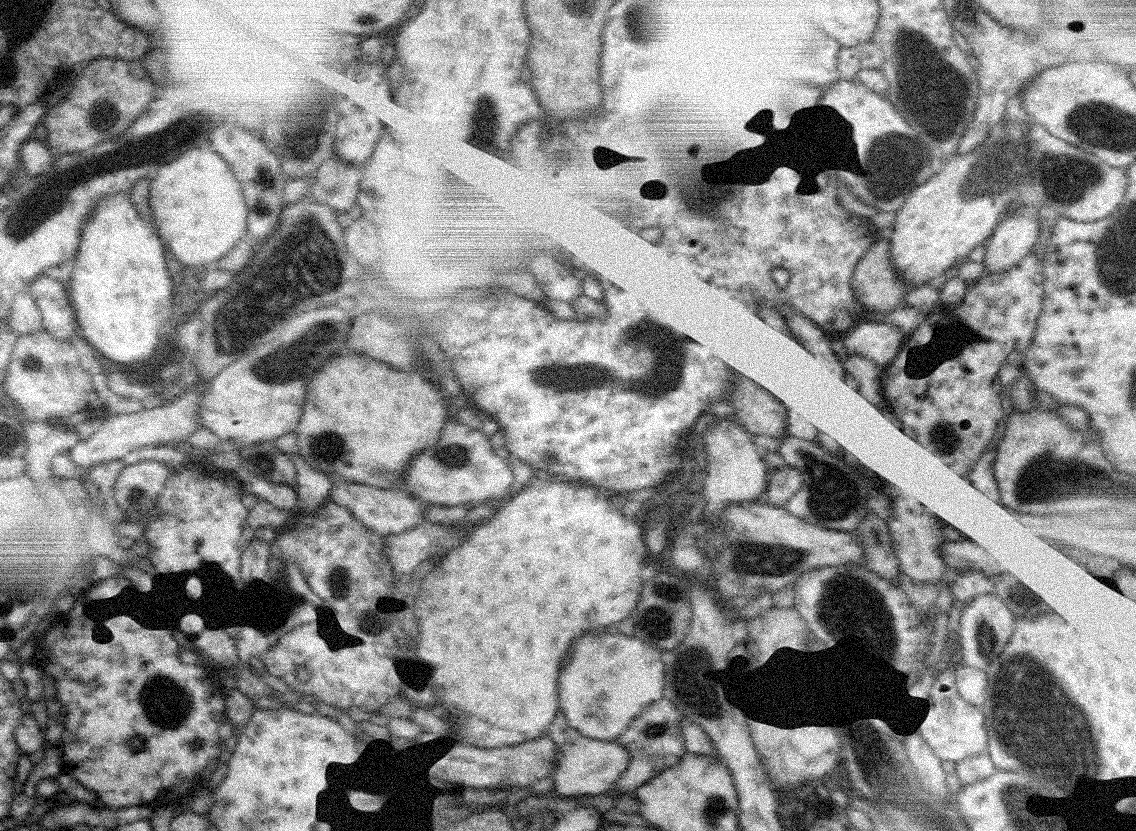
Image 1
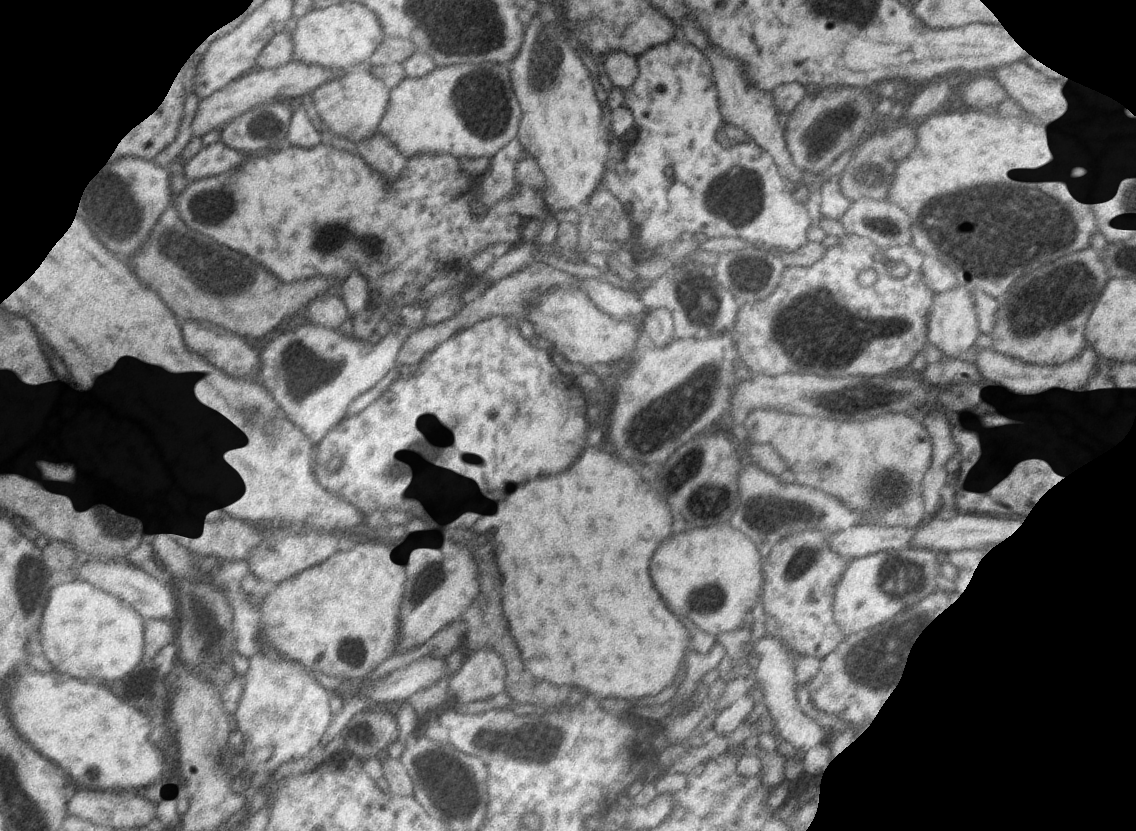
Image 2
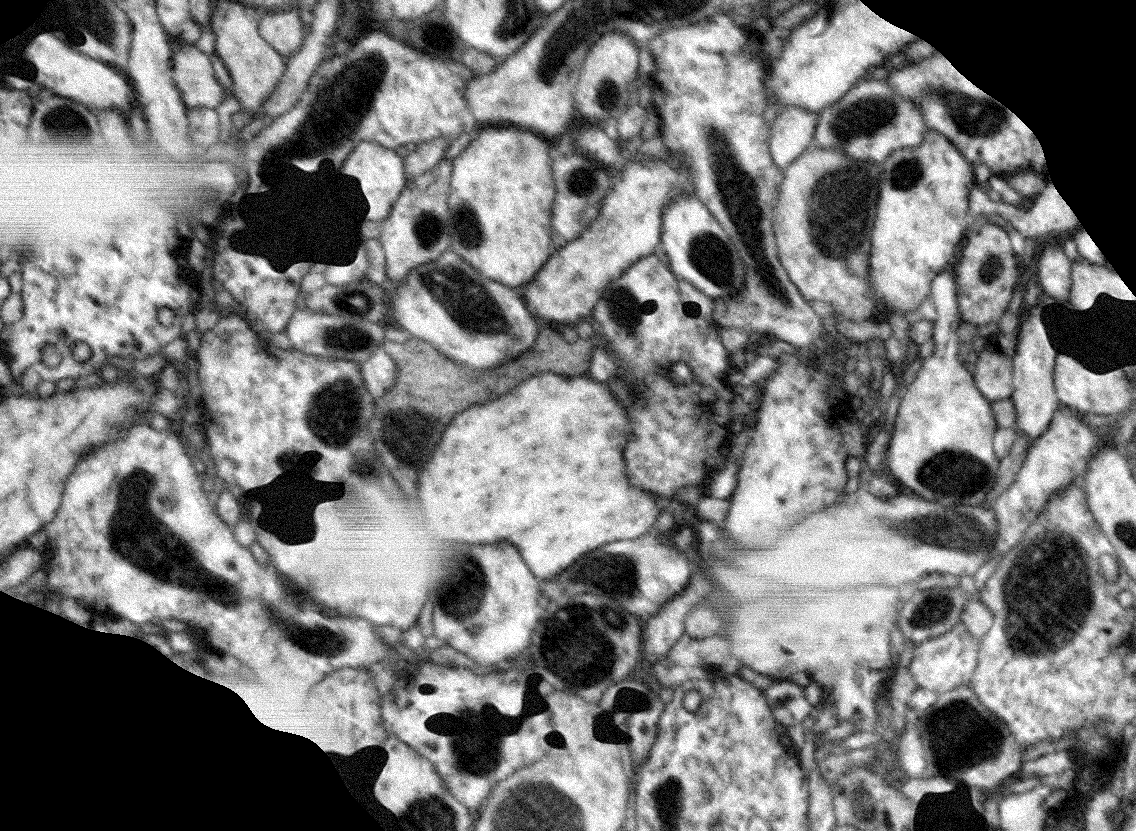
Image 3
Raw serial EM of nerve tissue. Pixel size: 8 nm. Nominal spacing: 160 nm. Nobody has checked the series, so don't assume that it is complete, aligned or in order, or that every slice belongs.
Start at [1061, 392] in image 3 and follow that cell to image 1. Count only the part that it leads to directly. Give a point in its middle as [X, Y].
[844, 9]

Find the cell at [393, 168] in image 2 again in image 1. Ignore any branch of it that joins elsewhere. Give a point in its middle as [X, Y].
[801, 100]

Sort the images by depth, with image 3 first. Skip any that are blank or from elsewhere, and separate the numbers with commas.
3, 2, 1

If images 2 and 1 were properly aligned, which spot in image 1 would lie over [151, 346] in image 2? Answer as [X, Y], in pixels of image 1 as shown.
[475, 59]

